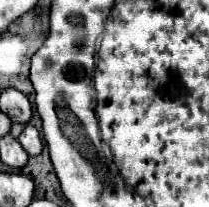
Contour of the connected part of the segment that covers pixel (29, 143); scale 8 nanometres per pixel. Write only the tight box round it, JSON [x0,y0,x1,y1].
[19,123,43,157]

